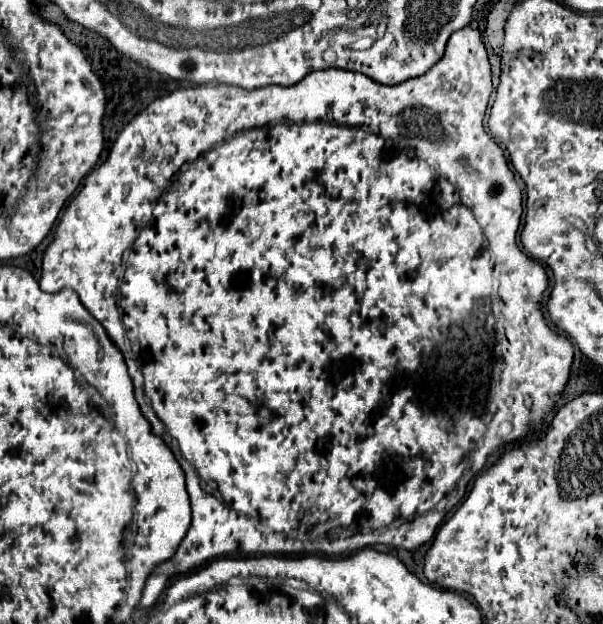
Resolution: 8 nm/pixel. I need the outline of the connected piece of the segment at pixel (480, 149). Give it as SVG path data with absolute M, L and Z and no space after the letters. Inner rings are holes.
M468 26L468 28L462 28L462 30L460 30L460 32L456 32L456 34L454 34L454 36L452 36L452 38L450 38L450 40L448 40L448 44L446 44L446 52L444 52L444 56L442 56L442 58L440 58L440 60L438 60L438 62L436 62L436 64L434 64L434 66L432 66L432 68L430 68L430 70L428 70L428 72L426 72L426 74L424 74L424 76L418 76L418 78L416 78L416 80L408 80L408 82L402 82L402 84L394 84L394 86L386 86L386 84L378 84L378 82L374 82L374 80L370 80L370 78L366 78L366 76L364 76L364 74L358 74L358 72L348 72L348 70L338 70L338 68L328 68L328 70L318 70L318 72L312 72L312 74L308 74L308 76L306 76L306 78L304 78L304 80L302 80L302 82L298 82L298 84L296 84L296 86L268 86L268 88L254 88L254 90L246 90L246 88L238 88L238 86L228 86L228 84L218 84L218 86L210 86L210 84L208 84L208 86L196 86L196 88L178 88L178 90L174 90L174 92L172 92L172 94L168 94L168 96L162 96L162 98L158 98L158 100L154 100L154 102L152 102L152 104L150 104L150 106L148 106L148 108L146 108L146 110L142 110L142 112L140 112L140 114L138 114L138 116L136 116L136 118L134 118L134 120L132 120L132 122L130 122L130 124L128 124L128 126L126 126L126 128L124 128L124 130L122 130L122 132L120 132L120 134L118 134L118 138L116 138L116 142L114 142L114 146L112 146L112 150L110 150L110 154L108 154L108 160L106 160L106 162L104 162L104 164L102 164L102 166L100 166L100 168L96 168L96 170L92 170L92 172L90 172L90 174L88 174L88 178L86 178L86 182L84 182L84 188L82 188L82 190L80 190L80 192L78 192L78 194L76 194L76 198L74 198L74 200L72 200L72 204L70 204L70 206L68 206L68 208L66 208L66 212L64 212L64 216L62 216L62 220L60 220L60 224L58 224L58 228L56 228L56 232L54 232L54 240L52 240L52 242L50 242L50 244L48 244L48 246L46 246L46 250L44 250L44 256L42 256L42 278L40 278L40 288L42 288L42 290L46 290L46 292L58 292L58 290L62 290L62 288L64 288L64 286L72 286L72 288L74 288L74 292L76 292L76 294L78 294L78 296L80 296L80 302L82 302L82 304L84 304L84 308L86 308L86 310L88 310L88 312L90 312L90 314L92 314L92 316L94 316L94 318L96 318L96 320L98 320L98 322L100 322L100 324L102 324L102 326L104 326L104 328L106 328L106 332L108 332L108 336L110 336L110 340L112 340L112 342L114 342L114 344L116 344L116 346L118 346L118 348L120 348L120 350L122 350L122 354L124 354L124 356L128 356L128 360L126 360L126 364L128 364L128 372L130 372L130 374L132 374L132 382L134 382L134 392L136 392L136 400L138 400L138 404L140 404L140 410L142 410L142 414L144 414L144 416L146 416L146 420L148 420L148 422L150 422L150 426L152 426L152 432L154 432L154 434L156 434L156 436L160 436L160 438L162 438L162 440L164 440L164 442L166 442L166 444L168 444L168 448L170 448L170 450L172 450L172 452L174 452L174 456L176 456L176 460L178 460L178 464L180 464L180 466L182 466L182 470L184 470L184 474L186 474L186 490L188 490L188 494L190 494L190 502L192 502L192 524L190 524L190 530L188 530L188 534L186 534L186 536L184 536L184 540L182 540L182 542L180 542L180 546L178 546L178 550L176 550L176 554L174 554L174 558L172 558L172 560L168 560L168 562L164 562L164 564L160 564L160 566L158 566L158 568L156 568L156 570L154 570L154 572L152 572L152 576L150 576L150 578L148 578L148 580L146 580L146 586L144 586L144 594L142 594L142 600L140 600L140 606L138 606L138 608L148 608L148 606L154 606L154 604L156 604L156 600L158 600L158 596L160 596L160 594L162 594L162 590L164 590L164 586L166 586L166 580L168 580L168 578L170 578L170 576L176 576L176 574L186 574L186 572L192 572L192 570L194 570L194 568L198 568L198 566L202 566L202 564L204 564L204 562L208 562L208 558L216 558L216 556L222 556L222 554L232 554L232 552L236 552L236 554L250 554L250 556L252 556L252 554L300 554L300 552L322 552L322 554L334 554L334 556L340 556L340 554L346 554L346 552L354 552L354 550L360 550L360 548L364 548L364 546L372 546L372 544L378 544L378 542L380 542L380 544L388 544L388 546L394 546L394 548L406 548L406 550L416 550L416 548L420 548L420 546L424 546L424 544L426 544L426 542L430 542L430 540L432 540L432 538L434 538L434 534L436 534L436 530L438 530L438 526L440 526L440 522L442 522L442 520L444 520L444 519L445 519L445 518L444 518L444 516L445 516L445 517L446 517L446 515L447 515L447 513L448 513L448 512L449 512L449 511L450 511L450 508L452 508L452 506L454 506L454 504L456 504L456 502L460 502L460 501L461 501L461 500L462 500L462 498L463 498L463 497L464 497L464 496L465 496L465 494L466 494L466 489L467 489L467 485L468 485L468 482L470 482L470 480L472 480L472 478L474 478L474 476L476 476L476 474L472 474L472 472L469 472L469 471L468 471L468 470L482 470L482 466L484 466L484 464L486 464L486 460L488 460L488 456L490 456L490 454L492 454L492 452L496 452L496 450L498 450L498 448L504 448L504 446L506 446L506 444L512 444L512 442L520 442L520 440L524 440L524 438L528 438L528 436L538 436L538 434L540 434L540 432L542 432L542 430L546 430L546 428L548 428L548 422L550 422L550 418L552 418L552 414L554 414L554 406L556 406L556 402L558 402L558 400L560 400L560 398L562 398L562 394L564 394L564 388L566 388L566 384L568 384L568 378L570 378L570 370L572 370L572 360L574 360L574 344L572 344L572 340L570 340L570 338L568 338L568 336L562 336L562 334L560 334L560 332L554 332L554 330L552 330L552 328L550 328L550 326L548 326L548 324L546 324L546 318L544 318L544 312L542 312L542 302L544 302L544 292L546 292L546 288L548 288L548 274L546 274L546 270L544 270L544 266L542 266L542 264L540 264L540 262L538 262L538 260L534 260L534 258L530 258L530 256L526 256L526 254L524 254L524 252L522 252L522 250L520 250L520 248L518 248L518 244L516 244L516 232L518 232L518 226L520 226L520 216L522 216L522 192L520 192L520 186L518 186L518 182L516 182L516 180L514 180L514 174L512 174L512 172L510 172L510 168L508 168L508 164L506 164L506 158L504 158L504 152L502 152L502 148L500 148L500 146L498 146L498 142L496 142L496 140L494 140L494 138L492 138L492 136L490 136L490 134L488 134L488 132L486 132L486 130L484 130L484 112L486 112L486 106L488 106L488 98L490 98L490 92L492 92L492 72L490 72L490 64L488 64L488 54L486 54L486 48L484 48L484 44L482 44L482 40L480 40L480 34L478 34L478 32L476 32L476 30L472 30L472 28L470 28L470 26ZM322 120L352 120L352 126L344 126L344 124L336 124L336 122L322 122ZM492 260L494 260L494 276L496 276L496 278L498 278L498 282L500 282L500 290L498 290L498 294L500 294L500 298L502 298L502 302L504 302L504 306L502 306L502 312L498 312L498 300L494 300L494 276L492 276ZM118 288L120 288L120 308L121 308L121 309L122 309L122 320L120 320L120 316L118 316L118 300L116 300L116 296L118 296ZM146 396L148 396L148 398L150 398L150 400L152 400L152 408L156 408L156 412L154 412L154 410L152 410L152 408L150 408L150 406L148 406L148 402L146 402Z

